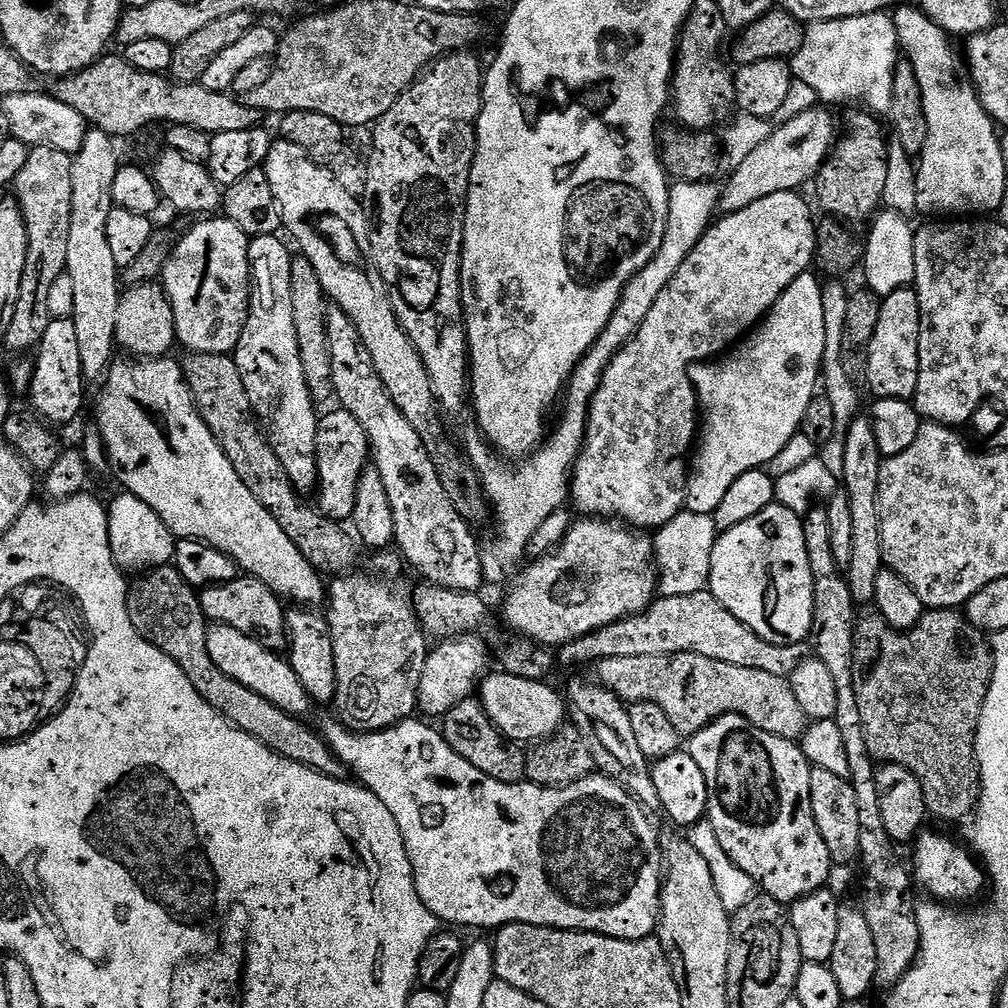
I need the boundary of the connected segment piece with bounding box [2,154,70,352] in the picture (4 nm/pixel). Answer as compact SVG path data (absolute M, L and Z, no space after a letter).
M32 154L17 174L15 188L15 203L27 230L28 257L20 279L20 291L14 301L14 311L8 321L7 331L2 334L2 340L10 351L24 352L38 340L36 295L39 297L45 286L66 272L68 236L62 229L70 212L70 172L67 167L60 168L59 162L52 156Z

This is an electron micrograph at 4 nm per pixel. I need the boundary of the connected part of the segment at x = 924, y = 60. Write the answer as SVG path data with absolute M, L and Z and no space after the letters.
M912 8L895 9L892 16L899 47L908 55L916 86L920 90L920 105L924 110L926 142L915 165L917 188L916 211L924 218L968 218L971 212L988 208L1001 195L1001 143L998 128L980 105L980 97L960 85L956 73L956 58L948 49L950 37Z

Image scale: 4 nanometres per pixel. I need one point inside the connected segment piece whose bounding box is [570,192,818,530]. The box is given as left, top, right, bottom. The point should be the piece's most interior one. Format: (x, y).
(643, 416)

